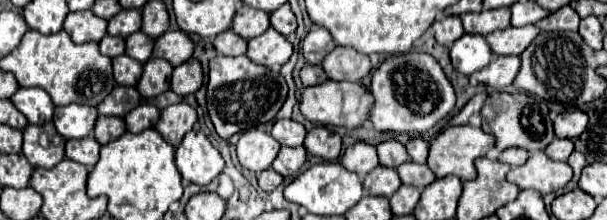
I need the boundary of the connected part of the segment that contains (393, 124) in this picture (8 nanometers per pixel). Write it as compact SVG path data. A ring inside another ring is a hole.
M405 52L389 56L373 74L369 92L375 102L369 112L369 120L375 130L381 132L425 132L445 118L455 106L455 90L443 74L437 60L423 52Z

